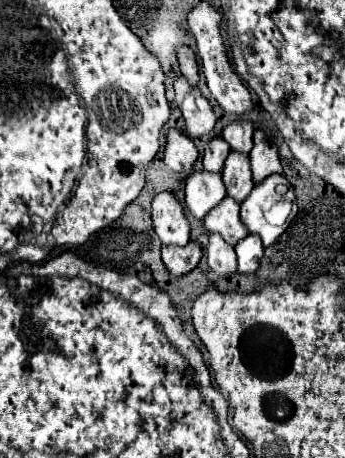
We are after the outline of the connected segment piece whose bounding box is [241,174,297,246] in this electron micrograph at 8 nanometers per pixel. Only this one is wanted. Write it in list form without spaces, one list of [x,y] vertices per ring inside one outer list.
[[[271,174],[267,178],[263,178],[263,182],[255,184],[251,194],[241,202],[243,222],[249,228],[249,232],[257,232],[261,236],[263,246],[271,246],[295,218],[297,208],[293,206],[293,212],[289,214],[289,218],[285,220],[283,226],[275,226],[269,220],[265,220],[265,214],[281,200],[291,200],[291,202],[295,200],[293,186],[289,184],[289,180],[283,174]]]

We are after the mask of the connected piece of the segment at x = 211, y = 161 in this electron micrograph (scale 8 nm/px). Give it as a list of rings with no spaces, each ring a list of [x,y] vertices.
[[[221,134],[207,140],[205,152],[203,152],[203,168],[211,170],[211,172],[221,172],[229,150],[231,150],[231,146],[225,142],[225,138]]]

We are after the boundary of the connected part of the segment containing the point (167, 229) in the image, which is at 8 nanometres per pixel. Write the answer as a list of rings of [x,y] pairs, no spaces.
[[[171,192],[155,194],[151,218],[153,218],[153,228],[163,244],[185,246],[189,242],[189,222],[175,194]]]

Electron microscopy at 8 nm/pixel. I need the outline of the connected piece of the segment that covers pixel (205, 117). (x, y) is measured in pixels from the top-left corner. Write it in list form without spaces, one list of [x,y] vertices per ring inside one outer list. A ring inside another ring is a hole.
[[[179,76],[175,80],[175,104],[179,106],[185,118],[185,130],[193,140],[211,134],[215,126],[213,106],[199,88],[189,86],[185,76]]]

